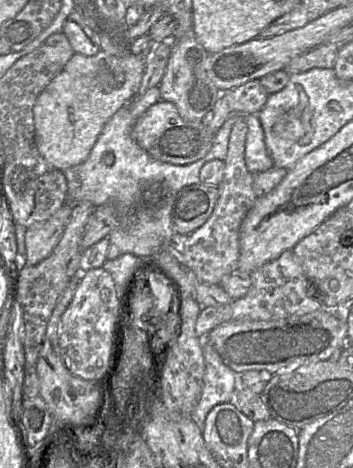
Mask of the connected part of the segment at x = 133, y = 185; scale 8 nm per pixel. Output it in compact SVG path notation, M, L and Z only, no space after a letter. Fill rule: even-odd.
M152 87L143 95L134 96L108 120L88 158L83 163L63 171L67 180L67 201L89 202L95 207L105 203L130 206L148 181L167 183L172 194L178 193L183 187L201 183L200 170L207 163L207 157L187 165L174 165L153 158L132 137L132 130L137 119L160 100L159 87ZM107 154L114 156L111 165L105 162Z

